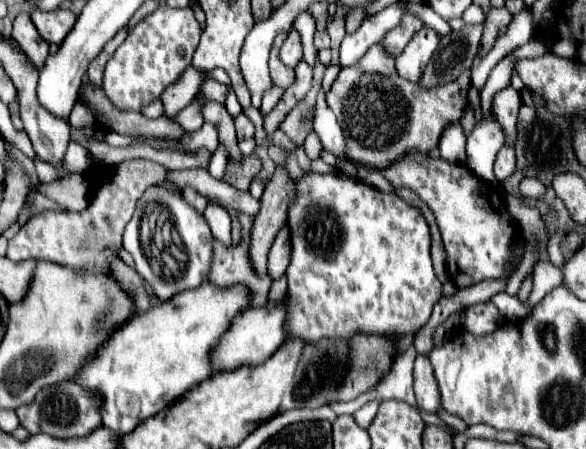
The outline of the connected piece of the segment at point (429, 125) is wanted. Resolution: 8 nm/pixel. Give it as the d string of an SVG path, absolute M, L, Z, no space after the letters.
M377 43L373 45L357 65L345 67L335 77L329 93L327 107L335 111L337 121L345 131L345 147L349 147L349 157L369 167L389 167L405 153L417 149L427 155L437 147L443 129L451 121L459 121L467 105L467 91L471 83L471 73L465 71L457 81L447 85L437 85L433 89L421 89L417 83L401 79L395 71L395 59L385 53Z

